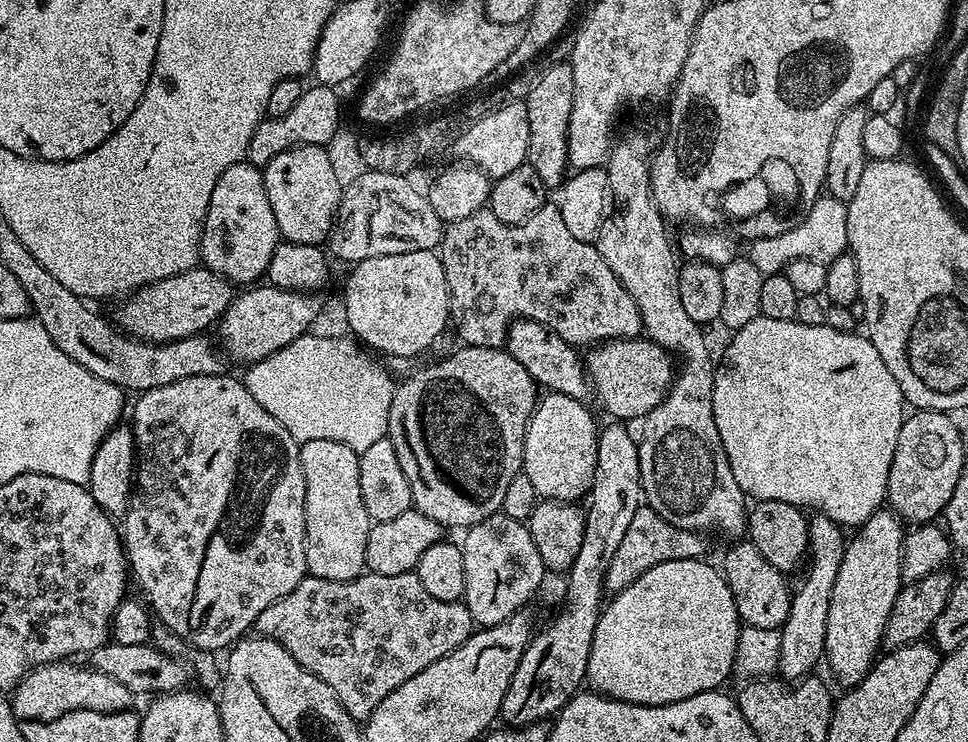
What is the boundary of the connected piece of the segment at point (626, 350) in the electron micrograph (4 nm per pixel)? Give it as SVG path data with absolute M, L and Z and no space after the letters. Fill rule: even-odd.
M647 338L606 340L591 349L586 356L586 371L594 396L620 422L639 421L650 415L666 398L674 379L674 356L669 349Z

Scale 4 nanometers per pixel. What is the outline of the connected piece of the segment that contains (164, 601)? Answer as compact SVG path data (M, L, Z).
M231 374L182 378L178 382L170 382L170 386L158 386L149 392L141 392L135 400L130 421L136 439L134 491L132 499L128 501L128 510L122 517L122 543L131 575L135 583L136 580L140 583L145 596L143 599L159 623L165 624L170 631L196 648L227 649L255 625L258 614L262 614L266 606L274 606L274 602L286 598L286 594L290 594L290 590L294 590L294 586L298 586L298 582L302 582L308 575L306 478L302 474L300 444L288 433L286 426L274 418L274 414L266 414L266 410L258 406L254 394L244 385L243 379L236 377L235 380Z

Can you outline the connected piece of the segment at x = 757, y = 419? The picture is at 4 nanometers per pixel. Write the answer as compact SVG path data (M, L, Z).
M758 315L746 326L731 333L732 341L723 349L724 361L719 361L714 375L716 381L712 387L714 402L714 426L718 426L718 434L722 438L722 446L726 450L726 458L730 462L730 470L734 470L734 478L745 497L756 500L781 500L799 506L801 509L816 508L817 513L829 516L834 523L841 526L859 526L865 524L875 512L881 511L888 495L888 479L890 478L890 462L894 462L894 450L898 442L898 434L906 419L906 401L898 382L894 382L894 374L886 370L886 362L882 362L882 354L874 350L867 335L856 332L834 330L828 324L822 326L806 326L795 320L779 320Z

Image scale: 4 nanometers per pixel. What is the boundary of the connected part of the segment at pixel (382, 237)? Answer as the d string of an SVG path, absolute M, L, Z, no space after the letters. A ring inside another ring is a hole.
M369 169L345 185L336 227L328 239L328 250L334 258L336 256L349 264L386 254L433 251L440 245L443 229L444 222L436 215L427 195L421 189L419 191L407 175Z

